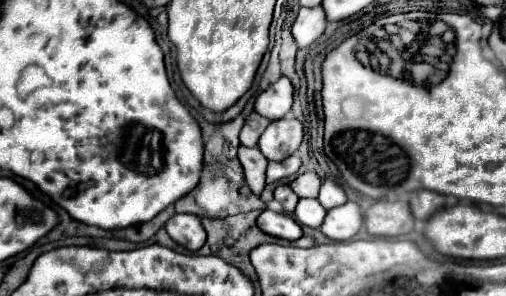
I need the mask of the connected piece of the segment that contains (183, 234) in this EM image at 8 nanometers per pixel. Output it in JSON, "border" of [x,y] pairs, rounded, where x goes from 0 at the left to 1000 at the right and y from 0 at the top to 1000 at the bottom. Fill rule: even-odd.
{"border":[[[344,726],[340,740],[332,740],[324,774],[340,801],[340,814],[379,855],[407,821],[407,780],[395,753],[395,733],[387,726]]]}

